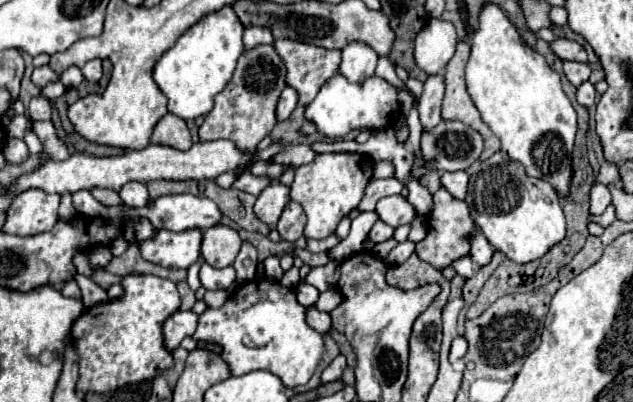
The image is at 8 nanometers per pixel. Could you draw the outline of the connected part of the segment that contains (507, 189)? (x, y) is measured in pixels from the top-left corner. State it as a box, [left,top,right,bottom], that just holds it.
[466,151,566,263]

